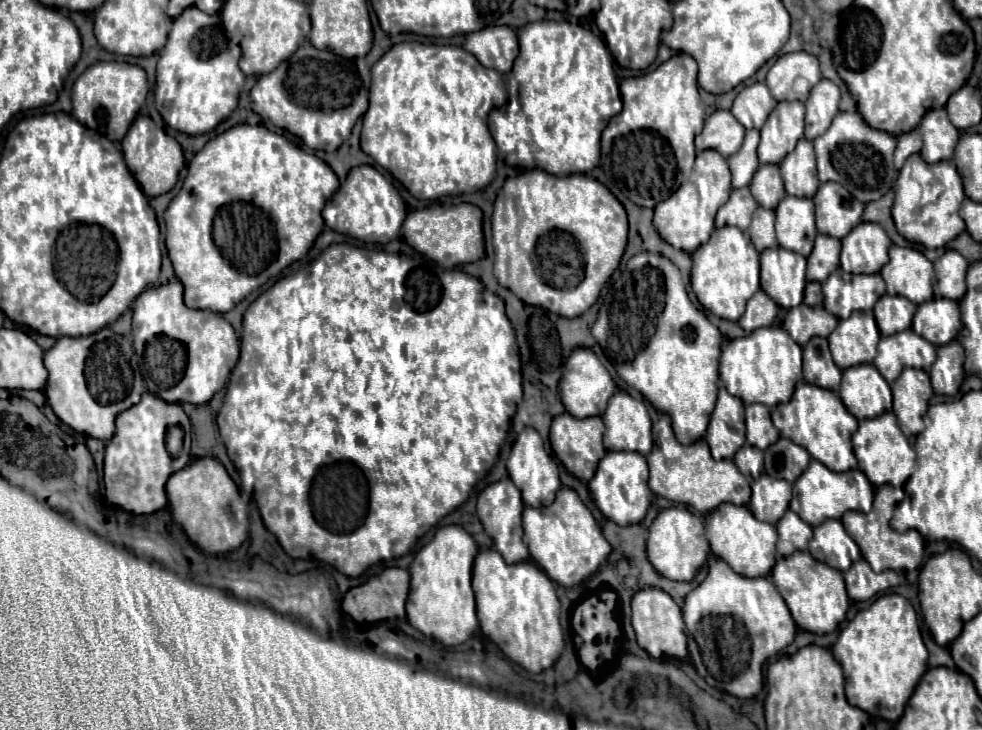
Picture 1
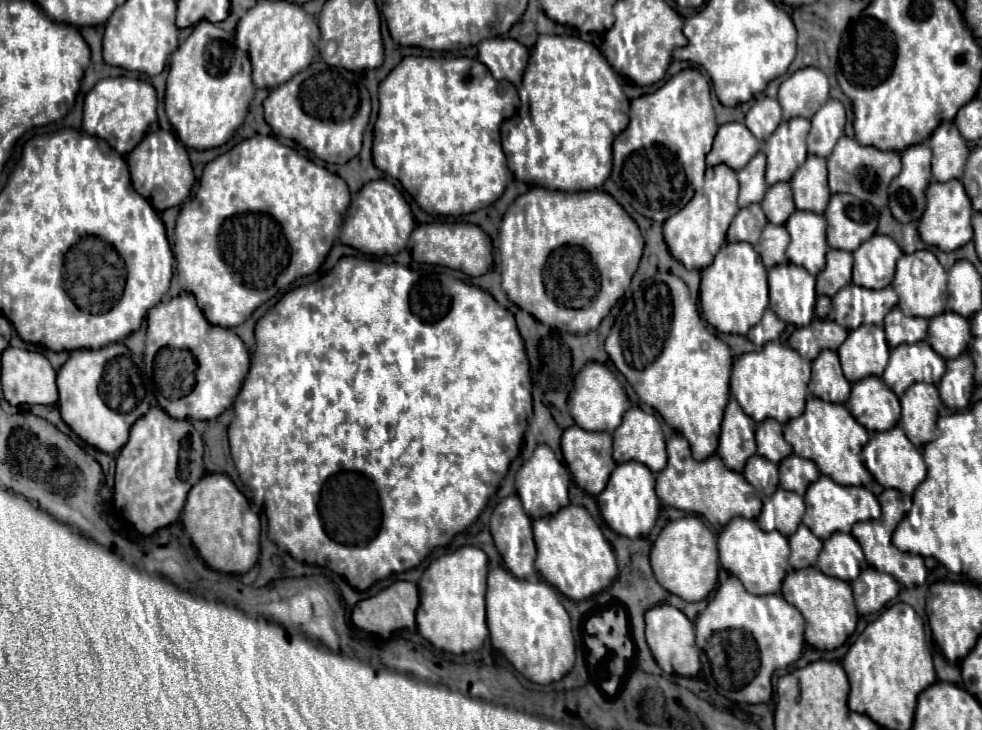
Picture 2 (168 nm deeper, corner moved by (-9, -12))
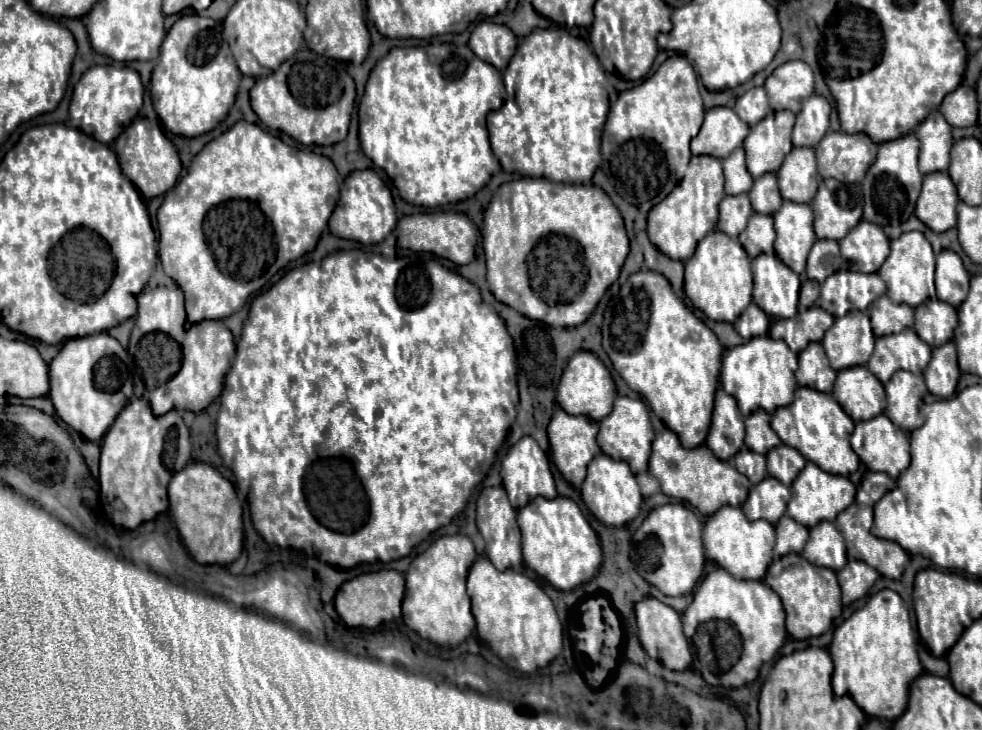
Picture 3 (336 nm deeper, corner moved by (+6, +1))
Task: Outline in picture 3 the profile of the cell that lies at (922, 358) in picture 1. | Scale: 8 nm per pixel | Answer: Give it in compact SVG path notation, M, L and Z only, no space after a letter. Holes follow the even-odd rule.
M904 329L900 333L884 335L876 339L874 353L868 361L868 369L876 373L876 377L882 383L888 383L888 379L898 371L910 371L910 373L922 373L930 361L930 349L916 337L914 329Z

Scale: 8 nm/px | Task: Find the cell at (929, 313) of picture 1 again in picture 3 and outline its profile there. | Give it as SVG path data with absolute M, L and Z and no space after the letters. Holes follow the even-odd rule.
M928 299L926 303L916 307L914 331L930 347L938 347L952 341L956 325L958 325L956 309L940 299Z

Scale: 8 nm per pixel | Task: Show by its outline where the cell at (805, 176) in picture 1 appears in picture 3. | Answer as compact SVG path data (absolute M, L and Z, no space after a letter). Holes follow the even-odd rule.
M794 147L792 153L788 153L788 157L784 159L784 165L776 173L776 177L784 199L796 203L810 203L820 183L814 149Z

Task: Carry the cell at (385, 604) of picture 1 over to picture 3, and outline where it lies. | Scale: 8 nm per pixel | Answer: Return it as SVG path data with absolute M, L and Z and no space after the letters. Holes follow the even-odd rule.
M378 571L368 573L362 577L356 577L352 581L346 581L340 585L334 597L334 605L338 615L348 627L366 627L374 629L380 623L388 623L392 619L400 617L400 603L404 595L404 575L398 571Z

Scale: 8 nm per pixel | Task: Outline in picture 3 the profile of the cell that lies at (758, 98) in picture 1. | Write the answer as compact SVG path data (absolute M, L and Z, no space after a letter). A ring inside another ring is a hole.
M752 87L742 97L738 97L738 101L734 105L734 111L750 127L760 123L768 115L768 111L770 111L764 87Z

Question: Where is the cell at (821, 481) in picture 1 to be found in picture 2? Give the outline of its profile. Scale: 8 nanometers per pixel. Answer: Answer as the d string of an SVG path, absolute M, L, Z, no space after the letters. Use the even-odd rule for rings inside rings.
M821 474L805 494L805 506L807 512L803 516L802 523L817 536L817 538L829 538L835 532L849 532L855 522L863 520L879 520L881 506L873 492L869 492L865 486L841 486L833 482L829 476Z

